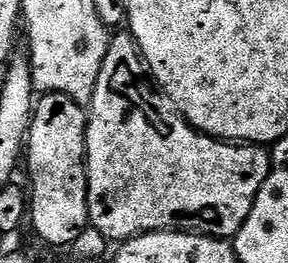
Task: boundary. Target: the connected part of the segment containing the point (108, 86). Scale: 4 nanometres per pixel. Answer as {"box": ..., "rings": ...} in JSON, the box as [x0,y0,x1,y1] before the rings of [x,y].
{"box":[86,33,271,241],"rings":[[[123,33],[123,35],[115,34],[111,38],[108,53],[100,65],[100,77],[96,77],[92,101],[88,104],[88,118],[86,120],[86,204],[90,214],[89,226],[95,227],[107,241],[135,239],[138,235],[144,234],[145,231],[188,231],[195,235],[211,235],[214,239],[233,240],[234,236],[238,234],[238,230],[244,225],[244,221],[254,204],[254,198],[260,193],[260,189],[268,177],[271,152],[262,145],[231,143],[213,139],[211,135],[204,135],[202,132],[194,130],[181,115],[167,106],[163,96],[151,86],[143,71],[144,63],[139,56],[133,38],[126,33]]]}

